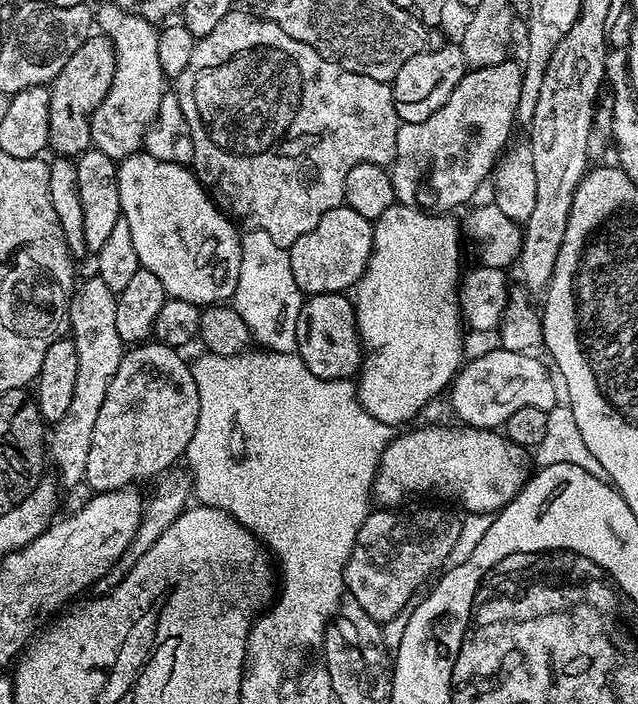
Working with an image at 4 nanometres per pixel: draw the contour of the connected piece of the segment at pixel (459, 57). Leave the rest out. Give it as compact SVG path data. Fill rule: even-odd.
M452 42L452 44L438 48L439 46L414 55L398 70L398 74L390 82L395 112L401 123L413 124L414 122L425 121L434 110L440 109L445 104L447 98L453 93L454 87L468 70L465 56L457 43Z

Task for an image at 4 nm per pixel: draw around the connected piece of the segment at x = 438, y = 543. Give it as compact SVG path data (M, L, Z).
M420 508L417 512L403 512L369 511L366 522L362 522L354 538L350 558L344 567L344 586L347 595L352 596L354 602L358 602L358 606L362 606L362 610L366 610L366 614L370 614L370 618L374 618L381 625L407 609L413 603L412 595L419 590L420 583L427 576L435 577L444 568L446 558L449 557L450 550L459 536L461 517L447 512L444 508Z

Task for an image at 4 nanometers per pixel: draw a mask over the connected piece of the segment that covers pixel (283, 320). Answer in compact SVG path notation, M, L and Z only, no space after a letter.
M253 228L243 233L238 244L242 254L242 270L238 270L238 286L230 301L231 307L242 314L242 322L250 330L253 341L261 349L270 352L295 352L298 314L306 299L294 282L294 270L290 270L288 249L278 246L270 234Z

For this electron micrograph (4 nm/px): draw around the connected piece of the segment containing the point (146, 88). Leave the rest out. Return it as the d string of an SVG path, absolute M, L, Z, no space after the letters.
M108 2L94 12L94 20L99 31L108 37L116 48L116 69L114 70L114 82L98 110L94 110L92 119L92 142L102 154L117 162L133 156L141 151L144 146L144 135L154 122L158 114L158 106L162 102L166 91L166 77L162 70L162 62L158 62L158 38L160 37L157 25L150 20L144 20L125 8L119 8L115 2Z

